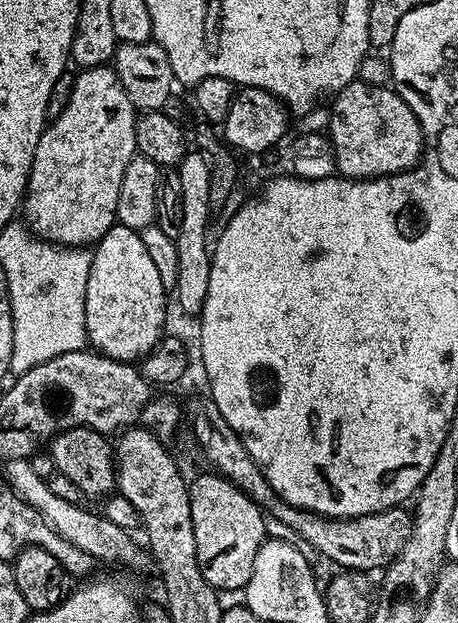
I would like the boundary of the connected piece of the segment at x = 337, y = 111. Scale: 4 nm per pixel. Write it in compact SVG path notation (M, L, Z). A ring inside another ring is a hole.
M355 79L337 92L332 101L326 131L334 150L336 171L343 178L369 179L395 175L398 172L412 170L419 164L424 150L424 134L421 131L420 119L414 116L414 111L393 88Z

